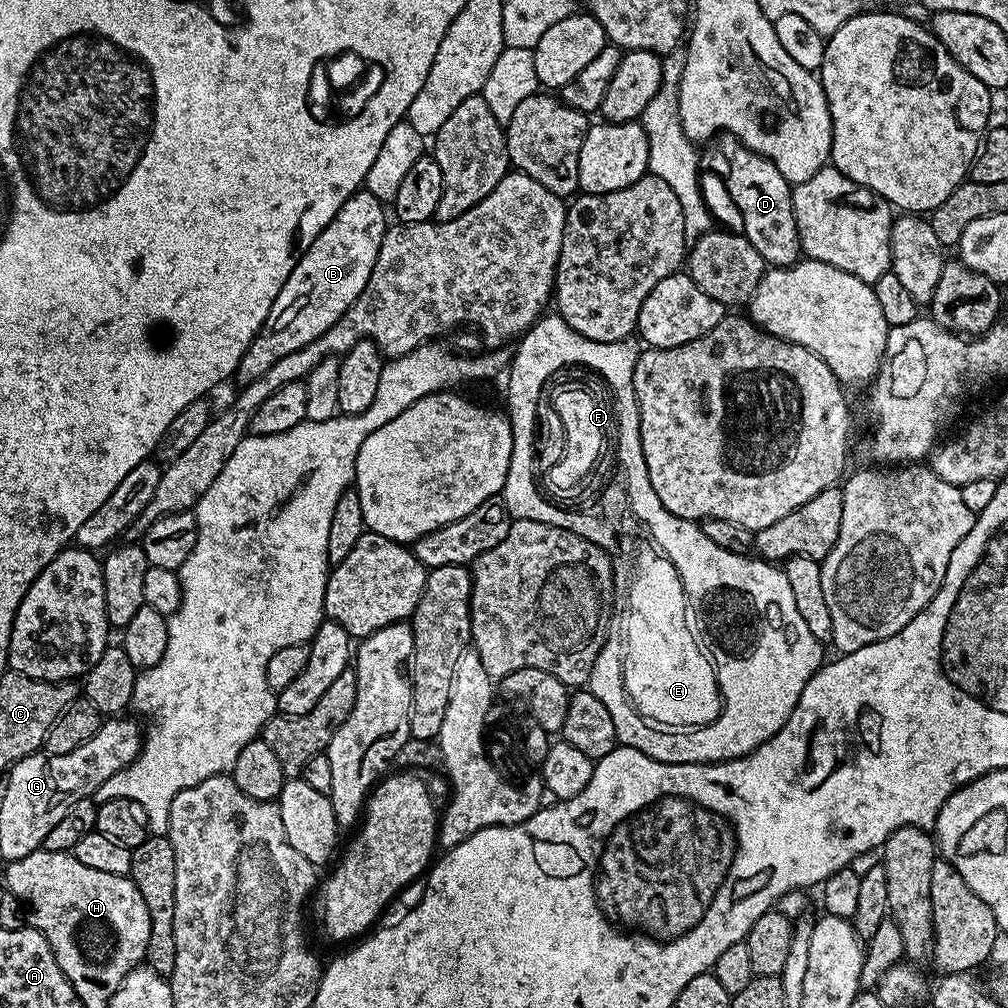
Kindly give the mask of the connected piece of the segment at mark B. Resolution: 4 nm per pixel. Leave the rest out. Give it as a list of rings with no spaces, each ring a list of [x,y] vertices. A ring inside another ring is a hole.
[[[365,190],[355,192],[342,202],[338,214],[334,214],[322,234],[314,238],[307,252],[300,253],[300,261],[294,266],[290,278],[286,278],[286,286],[282,286],[278,298],[274,298],[266,322],[260,327],[254,342],[250,342],[235,370],[237,385],[243,386],[262,378],[278,358],[286,358],[286,354],[294,354],[294,350],[302,350],[302,346],[324,336],[326,330],[330,330],[346,310],[350,310],[362,290],[366,290],[366,282],[370,282],[382,238],[390,227],[384,210],[386,204]]]

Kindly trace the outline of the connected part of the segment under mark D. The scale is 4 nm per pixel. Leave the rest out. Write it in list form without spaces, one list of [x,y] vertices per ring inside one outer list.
[[[721,135],[715,141],[716,149],[709,154],[708,168],[716,176],[724,179],[724,188],[740,211],[744,223],[742,235],[762,254],[765,265],[774,268],[790,268],[801,259],[800,235],[792,209],[793,185],[764,156],[751,152],[739,143],[735,136]]]

